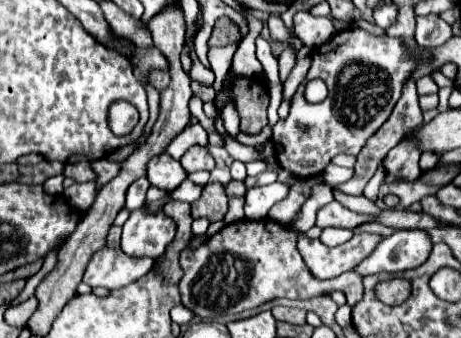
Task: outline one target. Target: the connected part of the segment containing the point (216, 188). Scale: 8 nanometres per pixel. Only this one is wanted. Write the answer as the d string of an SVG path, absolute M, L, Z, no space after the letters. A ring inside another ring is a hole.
M207 183L199 197L199 205L197 201L191 205L191 213L193 213L193 219L209 217L211 221L221 221L227 213L225 187L221 183Z

